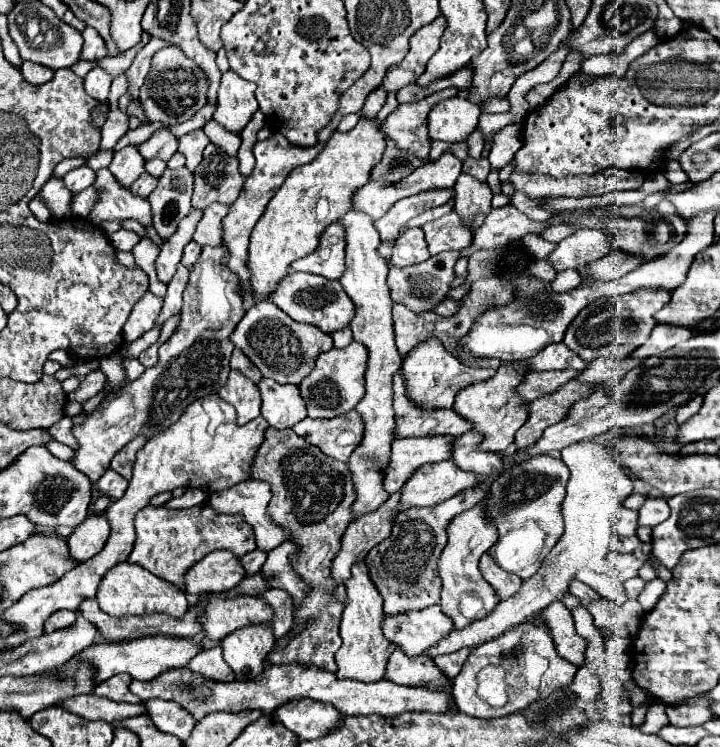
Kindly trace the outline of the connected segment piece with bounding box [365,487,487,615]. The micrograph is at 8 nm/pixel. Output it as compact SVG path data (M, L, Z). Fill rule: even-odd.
M471 487L435 507L409 507L397 515L391 535L375 545L365 559L375 587L385 599L385 613L393 615L439 603L441 579L437 573L437 561L447 545L447 525L459 513L475 507L485 495L483 487Z

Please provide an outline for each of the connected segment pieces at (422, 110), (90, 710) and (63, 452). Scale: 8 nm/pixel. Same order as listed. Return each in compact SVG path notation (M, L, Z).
M455 88L443 89L437 91L421 101L415 103L405 103L399 105L383 123L383 133L395 141L395 145L399 149L411 151L413 155L427 159L429 149L431 149L431 141L427 135L427 115L429 109L433 109L433 105L441 99L449 99L455 97L459 91Z
M93 693L77 695L73 699L67 699L67 701L59 703L59 705L63 705L67 711L77 713L79 717L89 719L89 721L103 719L107 723L113 723L113 721L123 721L123 719L129 719L129 717L145 715L145 705L143 703L137 703L137 705L115 703L115 701L97 697Z
M53 441L53 443L49 445L49 451L51 451L57 459L63 459L63 461L69 461L69 463L73 461L73 449L61 445L59 441Z

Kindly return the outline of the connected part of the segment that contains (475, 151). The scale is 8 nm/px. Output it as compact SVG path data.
M475 129L471 135L469 135L469 139L467 139L467 145L469 145L469 157L471 155L481 155L481 149L483 149L483 137L481 137L481 133Z

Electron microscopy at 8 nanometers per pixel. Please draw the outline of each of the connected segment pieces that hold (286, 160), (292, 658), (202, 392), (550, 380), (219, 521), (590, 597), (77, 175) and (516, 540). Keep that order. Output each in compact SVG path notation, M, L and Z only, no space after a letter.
M273 133L269 139L255 143L253 153L255 153L257 165L255 165L253 173L245 179L237 201L231 205L231 209L229 209L229 213L227 213L225 221L223 221L223 245L227 249L225 265L239 277L239 293L241 293L241 297L253 297L251 271L247 267L247 249L249 249L249 237L251 237L251 231L253 231L255 223L259 221L259 217L265 211L265 205L271 201L273 193L277 193L277 189L283 185L285 177L295 167L301 167L301 165L313 161L321 149L323 149L323 145L315 145L315 147L309 147L309 149L295 147L281 133Z
M273 429L265 433L265 441L257 451L251 467L253 479L263 479L271 485L271 507L269 515L275 525L289 531L289 541L299 547L291 559L295 561L295 573L309 585L295 623L291 630L305 625L292 636L287 646L279 651L271 650L267 658L272 665L287 665L294 662L305 665L319 665L325 671L337 671L335 651L341 647L339 621L343 613L341 601L335 597L335 579L331 575L331 563L341 549L341 537L347 525L353 521L351 505L355 501L355 489L347 463L335 461L323 455L317 447L303 441L291 429Z
M223 245L203 247L203 253L195 263L183 293L179 327L171 339L159 347L159 363L147 369L137 381L127 383L121 391L107 395L83 425L73 427L73 435L79 441L79 451L75 453L73 465L93 483L109 469L113 455L135 435L141 433L151 437L161 433L177 421L189 403L217 393L221 385L225 385L225 379L231 371L229 357L235 349L229 335L239 321L231 321L231 305L225 295L227 283L221 277L219 265L223 255Z
M563 369L563 371L533 371L533 373L527 373L525 381L517 387L521 399L525 403L529 401L535 401L543 395L549 395L549 393L555 393L561 385L565 385L569 379L577 377L579 371L575 369Z
M207 503L195 505L191 509L167 509L167 507L147 505L137 513L135 527L137 527L137 539L133 553L129 555L129 563L137 563L149 569L153 575L171 581L183 591L185 591L185 573L207 553L227 549L237 557L241 557L257 547L253 537L253 527L247 521L241 521L241 517L233 515L221 515Z
M577 579L571 583L569 591L571 591L571 595L575 595L575 597L579 599L581 605L589 605L589 601L597 601L597 599L601 599L591 587L587 587L585 583L581 583L581 581L577 581Z
M85 165L85 167L79 167L79 169L69 171L69 173L63 177L63 181L65 181L65 185L67 185L67 189L69 189L71 193L79 193L79 191L87 189L89 185L93 185L93 177L95 177L95 171Z
M537 455L513 465L511 469L505 469L491 483L489 501L483 503L483 511L499 533L495 555L493 547L489 549L489 555L501 569L519 575L523 581L537 573L541 561L563 533L561 501L565 497L567 479L569 469L563 461L549 455Z

